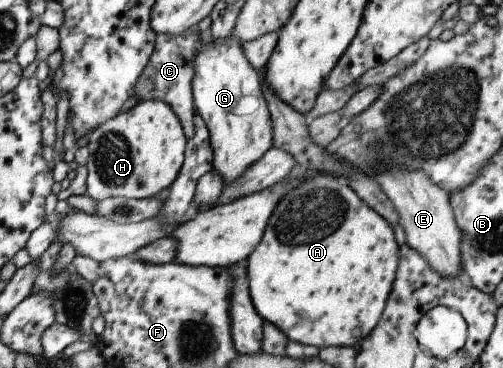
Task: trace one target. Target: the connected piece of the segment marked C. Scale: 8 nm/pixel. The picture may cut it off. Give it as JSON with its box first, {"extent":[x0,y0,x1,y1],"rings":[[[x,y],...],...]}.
{"extent":[132,26,205,138],"rings":[[[196,26],[189,27],[181,34],[156,34],[154,49],[147,64],[135,81],[132,97],[139,101],[157,99],[164,102],[175,113],[183,134],[191,138],[194,133],[192,118],[195,116],[192,101],[191,79],[194,75],[194,58],[205,44],[204,34],[196,31]]]}

